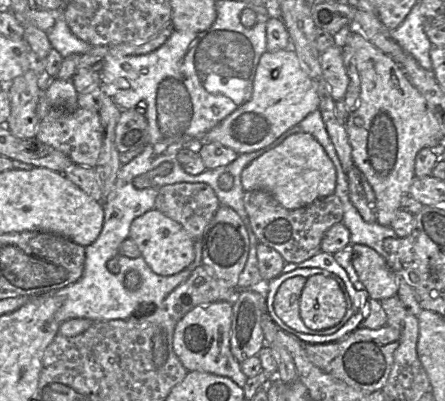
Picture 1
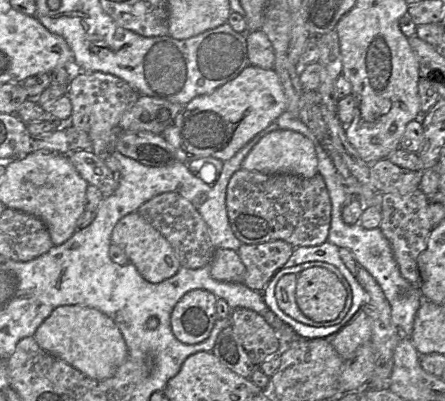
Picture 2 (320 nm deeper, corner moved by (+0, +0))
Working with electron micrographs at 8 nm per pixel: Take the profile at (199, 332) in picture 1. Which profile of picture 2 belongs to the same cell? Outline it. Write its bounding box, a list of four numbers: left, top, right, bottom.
[171,289,217,344]

